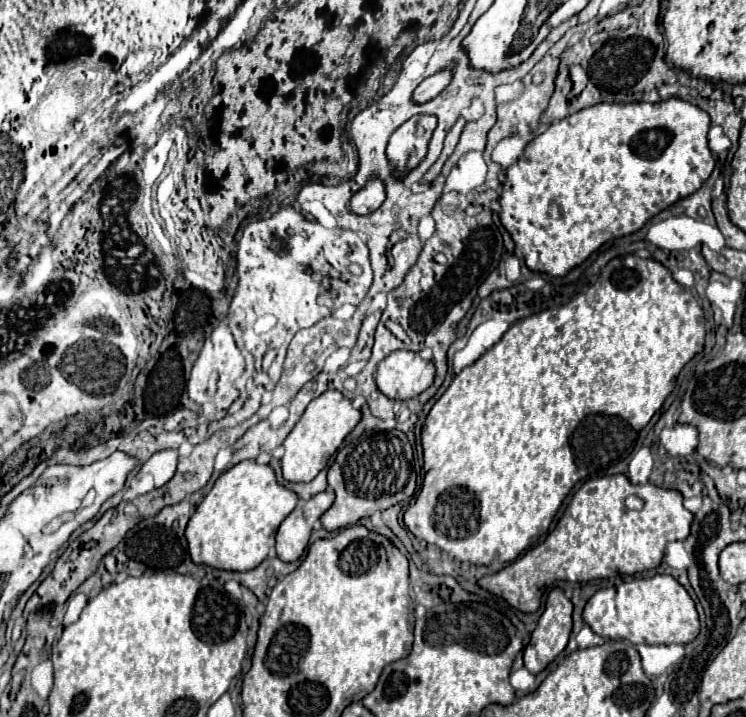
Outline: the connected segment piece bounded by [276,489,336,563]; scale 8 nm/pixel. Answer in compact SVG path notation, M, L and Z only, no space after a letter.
M326 489L312 499L300 503L280 525L276 535L276 553L282 561L292 563L302 557L308 547L310 533L314 523L320 519L324 511L328 511L334 503L334 491Z

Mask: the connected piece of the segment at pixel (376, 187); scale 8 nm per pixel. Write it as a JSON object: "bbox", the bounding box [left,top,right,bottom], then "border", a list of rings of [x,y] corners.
{"bbox":[352,177,386,215],"border":[[[374,177],[366,181],[366,185],[352,197],[352,211],[358,215],[372,213],[372,209],[378,209],[386,199],[386,185],[382,179]]]}

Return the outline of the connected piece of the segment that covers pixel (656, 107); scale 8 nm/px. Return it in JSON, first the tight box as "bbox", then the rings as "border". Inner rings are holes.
{"bbox":[500,97,714,277],"border":[[[670,97],[670,99],[658,101],[658,103],[644,103],[644,101],[638,101],[638,103],[598,103],[598,105],[582,109],[574,115],[568,115],[562,121],[552,123],[544,133],[536,135],[530,145],[526,145],[518,163],[508,167],[508,171],[506,171],[504,191],[500,195],[500,205],[502,205],[500,221],[508,229],[508,233],[512,235],[512,239],[516,243],[516,253],[522,255],[524,263],[532,271],[548,273],[548,275],[554,275],[554,277],[564,277],[570,269],[584,263],[590,257],[590,253],[594,253],[606,241],[610,241],[614,237],[624,237],[624,235],[630,235],[630,233],[642,229],[648,219],[652,219],[660,211],[668,209],[676,201],[680,201],[680,199],[692,195],[694,191],[698,191],[702,187],[702,183],[710,177],[710,173],[714,169],[714,157],[712,157],[712,151],[710,151],[708,139],[706,139],[708,129],[710,129],[708,113],[704,109],[680,99],[680,97]],[[666,135],[672,135],[668,147],[666,147]]]}

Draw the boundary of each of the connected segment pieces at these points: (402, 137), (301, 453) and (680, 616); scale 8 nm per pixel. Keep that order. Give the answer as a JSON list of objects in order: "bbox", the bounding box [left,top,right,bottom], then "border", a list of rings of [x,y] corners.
[{"bbox":[386,115,436,173],"border":[[[414,115],[394,131],[386,153],[390,161],[398,163],[396,173],[406,173],[424,159],[432,129],[436,129],[434,115]]]},{"bbox":[282,391,362,483],"border":[[[324,391],[320,397],[312,399],[304,415],[296,423],[296,427],[284,439],[286,449],[282,457],[284,479],[290,483],[312,481],[328,465],[330,457],[336,453],[336,449],[342,445],[346,435],[356,427],[360,419],[362,419],[360,409],[354,409],[352,401],[344,397],[340,391]]]},{"bbox":[584,575,700,643],"border":[[[670,575],[636,577],[617,587],[600,589],[584,607],[584,621],[594,633],[608,639],[628,639],[638,643],[690,643],[700,633],[700,621],[688,591]]]}]

